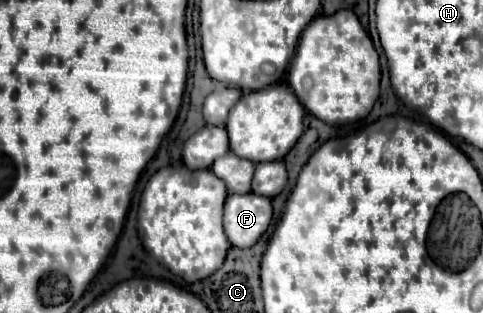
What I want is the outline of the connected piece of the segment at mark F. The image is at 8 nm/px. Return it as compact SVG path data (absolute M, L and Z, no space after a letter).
M254 192L230 194L224 206L224 230L232 246L252 248L268 230L272 220L272 202Z

